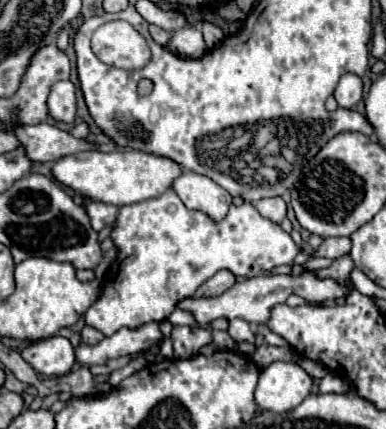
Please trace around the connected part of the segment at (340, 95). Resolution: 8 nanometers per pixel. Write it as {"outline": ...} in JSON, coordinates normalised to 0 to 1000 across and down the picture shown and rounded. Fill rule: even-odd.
{"outline":[[[891,170],[876,189],[870,212],[865,212],[876,245],[891,254],[917,254],[938,235],[938,221],[943,221],[938,184],[917,170]]]}

